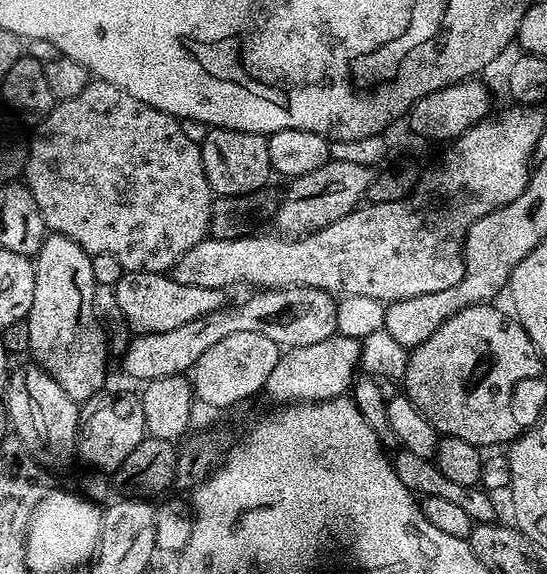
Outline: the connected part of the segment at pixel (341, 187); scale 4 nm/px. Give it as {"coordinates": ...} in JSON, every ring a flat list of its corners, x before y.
{"coordinates":[[331,159,320,165,320,169,304,173,304,177,289,180,290,188,283,193,274,219,277,230,286,237,301,237,332,225,332,221,340,221,340,217,352,213,367,198,375,174,373,166,361,167,352,161]]}

